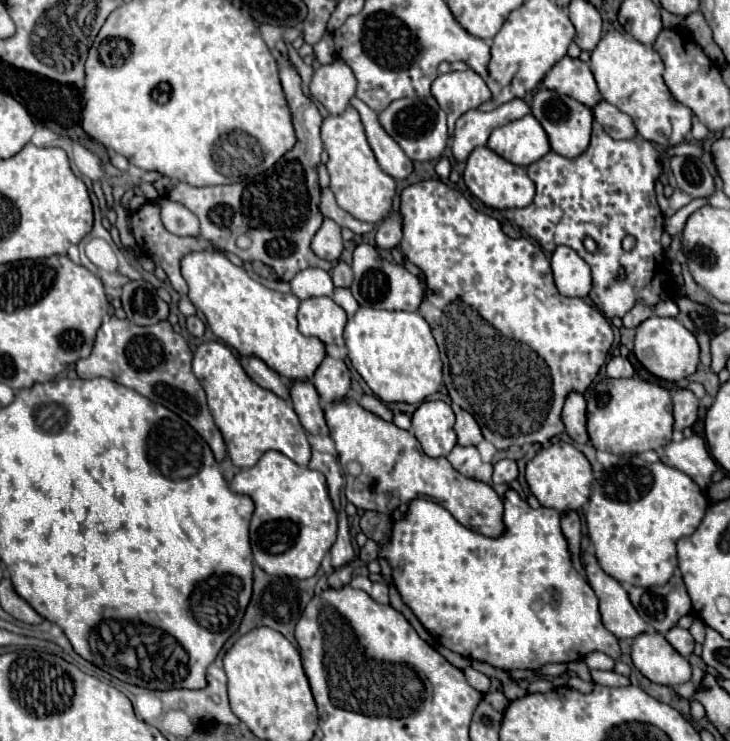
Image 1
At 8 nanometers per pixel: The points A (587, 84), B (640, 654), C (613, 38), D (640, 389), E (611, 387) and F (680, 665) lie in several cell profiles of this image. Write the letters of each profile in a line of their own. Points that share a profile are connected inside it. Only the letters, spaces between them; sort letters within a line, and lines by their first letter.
A
B F
C
D E

